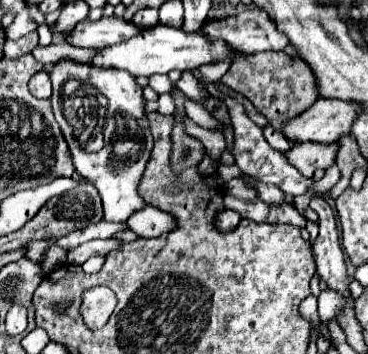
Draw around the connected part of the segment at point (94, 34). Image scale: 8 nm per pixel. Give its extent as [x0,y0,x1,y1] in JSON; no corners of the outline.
[65,16,139,48]

